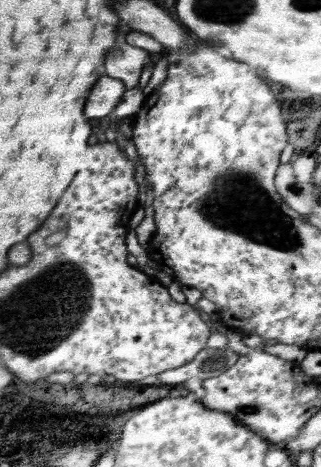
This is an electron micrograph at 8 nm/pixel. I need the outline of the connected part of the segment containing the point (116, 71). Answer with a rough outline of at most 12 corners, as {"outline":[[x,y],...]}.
{"outline":[[117,43],[105,59],[105,75],[138,88],[150,52]]}

